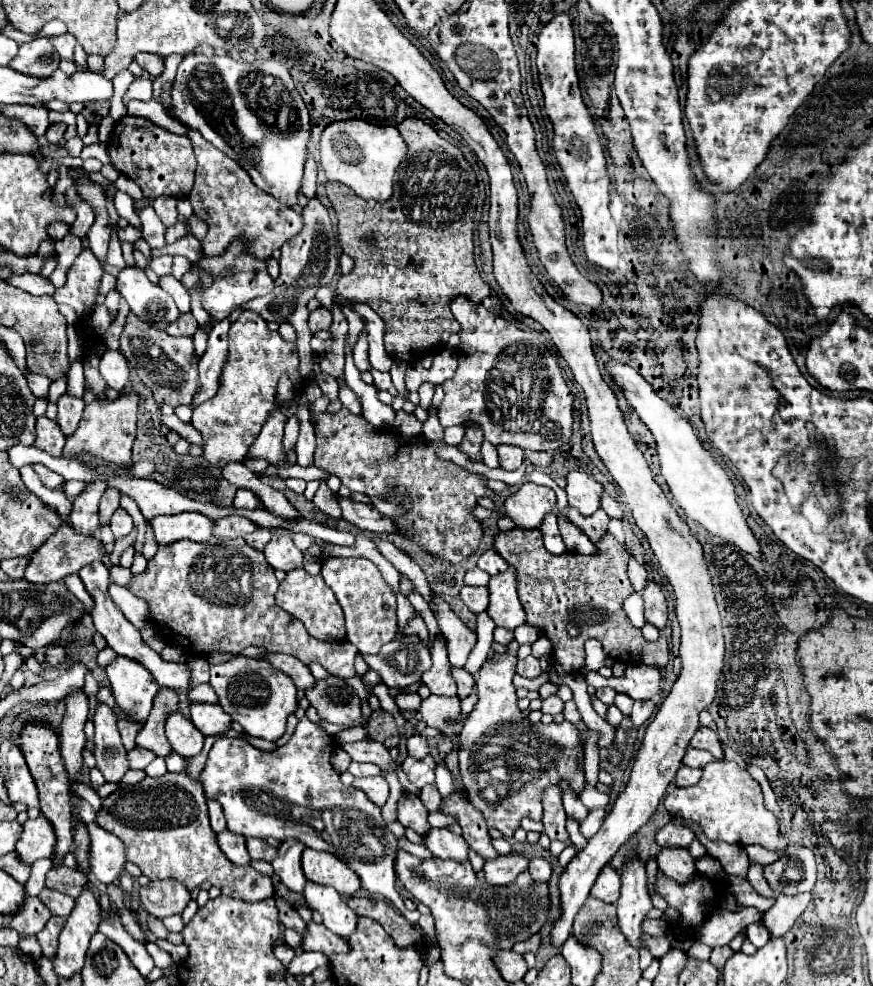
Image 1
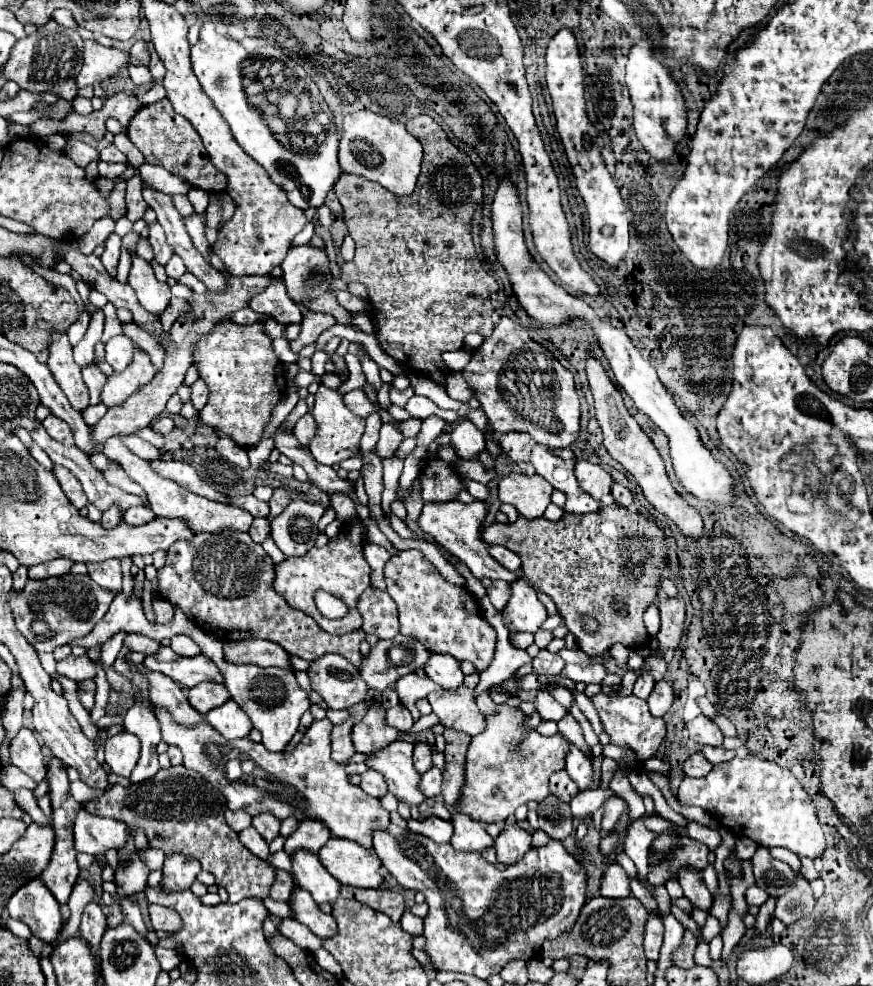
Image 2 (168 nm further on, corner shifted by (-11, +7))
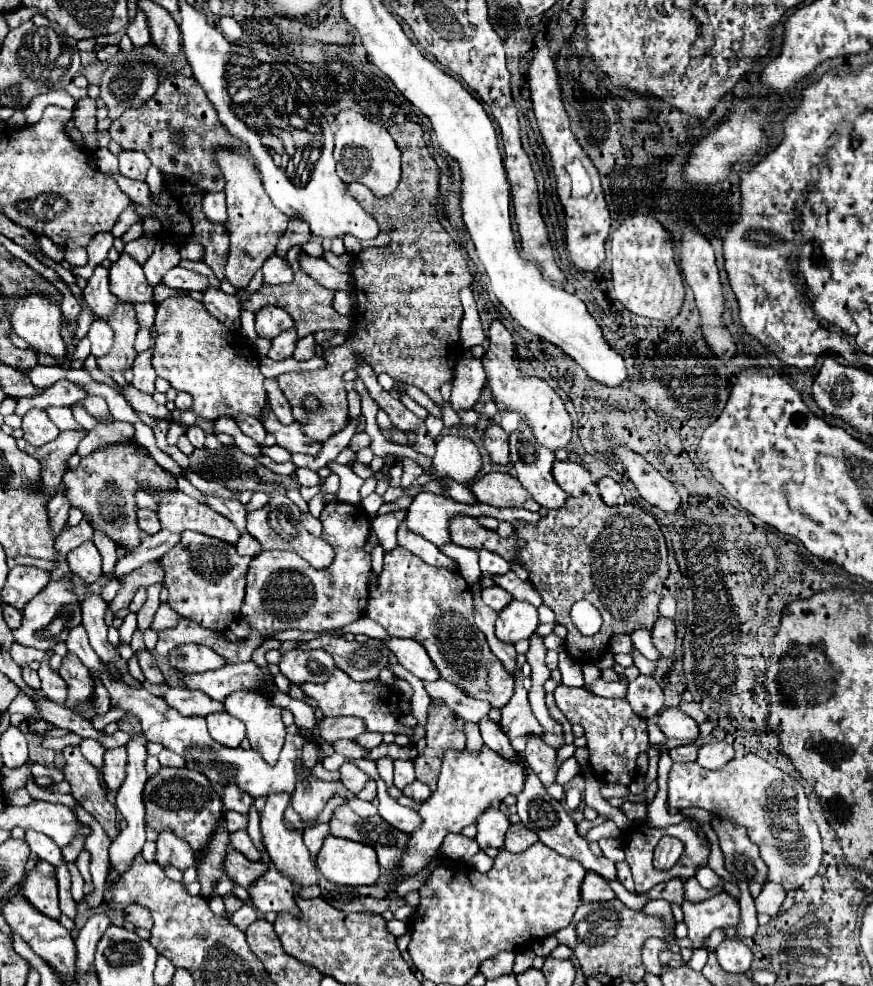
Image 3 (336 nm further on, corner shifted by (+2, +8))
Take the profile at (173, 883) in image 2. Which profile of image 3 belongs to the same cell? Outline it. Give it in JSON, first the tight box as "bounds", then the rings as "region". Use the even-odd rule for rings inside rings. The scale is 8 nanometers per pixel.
{"bounds":[157,829,195,871],"region":[[[163,829],[157,839],[157,861],[161,867],[173,865],[173,867],[185,871],[191,865],[195,865],[195,853],[171,829]]]}

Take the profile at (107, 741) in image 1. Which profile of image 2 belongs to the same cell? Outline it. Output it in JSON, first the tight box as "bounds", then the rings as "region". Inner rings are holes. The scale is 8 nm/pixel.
{"bounds":[104,732,140,778],"region":[[[122,732],[106,740],[104,752],[106,752],[106,764],[112,768],[112,772],[128,778],[138,762],[140,742],[138,738],[134,738],[134,734]]]}

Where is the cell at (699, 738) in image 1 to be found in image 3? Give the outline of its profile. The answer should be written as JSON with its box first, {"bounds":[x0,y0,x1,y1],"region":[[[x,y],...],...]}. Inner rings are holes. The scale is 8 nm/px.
{"bounds":[657,707,699,743],"region":[[[679,707],[663,709],[657,715],[657,725],[665,733],[665,737],[679,739],[679,741],[685,741],[685,743],[693,743],[699,735],[697,723],[689,715],[685,715]]]}

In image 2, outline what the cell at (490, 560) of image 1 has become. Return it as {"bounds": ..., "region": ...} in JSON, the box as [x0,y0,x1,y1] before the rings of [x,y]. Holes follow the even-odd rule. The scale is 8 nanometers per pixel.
{"bounds":[488,546,520,572],"region":[[[488,546],[488,552],[490,552],[490,556],[492,556],[494,560],[498,560],[504,568],[508,568],[508,570],[512,570],[512,572],[516,572],[516,570],[520,568],[520,558],[518,558],[512,550],[502,548],[502,546]]]}

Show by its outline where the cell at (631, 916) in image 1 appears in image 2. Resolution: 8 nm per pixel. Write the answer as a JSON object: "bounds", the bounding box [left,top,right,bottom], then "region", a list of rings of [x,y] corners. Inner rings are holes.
{"bounds":[644,914,664,960],"region":[[[648,914],[646,920],[646,930],[644,930],[644,950],[648,960],[658,960],[660,956],[660,946],[662,946],[662,936],[664,936],[664,924],[658,914]]]}

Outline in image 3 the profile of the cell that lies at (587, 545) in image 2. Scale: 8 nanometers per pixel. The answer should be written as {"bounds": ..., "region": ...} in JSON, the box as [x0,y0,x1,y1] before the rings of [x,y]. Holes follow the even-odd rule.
{"bounds":[449,493,669,663],"region":[[[583,493],[583,495],[571,495],[561,509],[549,511],[537,525],[525,525],[525,523],[515,523],[515,535],[513,537],[499,537],[495,531],[489,531],[477,523],[473,517],[453,517],[449,523],[449,537],[455,545],[469,547],[469,549],[489,549],[491,553],[497,553],[505,557],[507,561],[515,559],[519,561],[527,571],[529,571],[529,581],[537,587],[543,603],[553,609],[557,623],[565,625],[569,635],[565,639],[565,649],[567,653],[577,659],[579,663],[595,663],[605,651],[613,635],[627,633],[631,635],[637,629],[651,629],[655,621],[659,619],[657,605],[663,597],[663,587],[665,579],[669,575],[669,565],[667,565],[667,545],[663,539],[663,533],[657,525],[657,521],[645,513],[643,509],[635,505],[615,505],[609,507],[601,501],[599,493]],[[519,539],[525,539],[527,545],[517,551]],[[587,599],[591,601],[599,611],[603,611],[603,625],[599,633],[585,637],[579,633],[577,627],[573,627],[573,621],[569,617],[571,605]]]}

